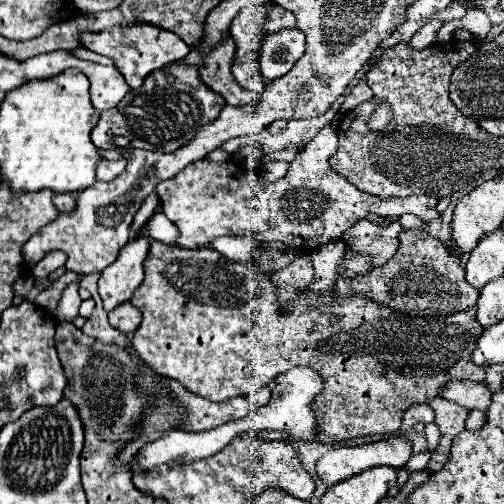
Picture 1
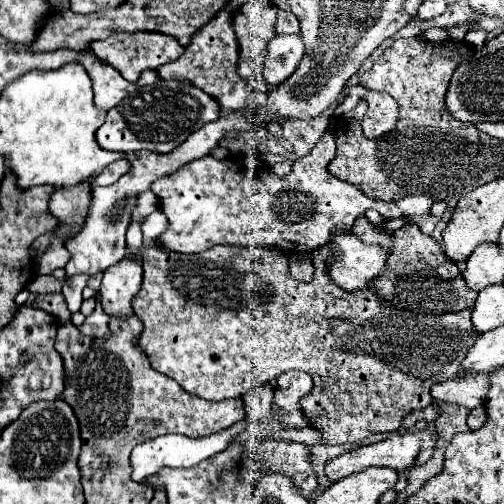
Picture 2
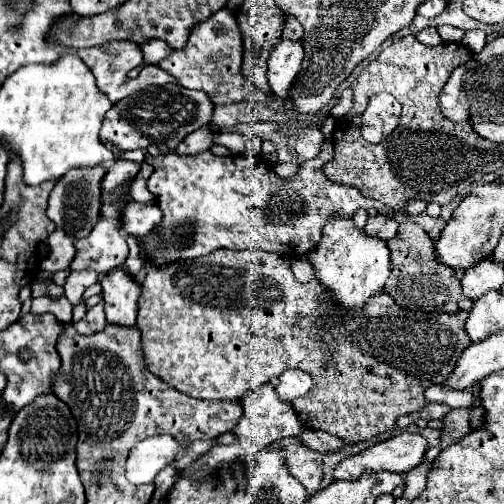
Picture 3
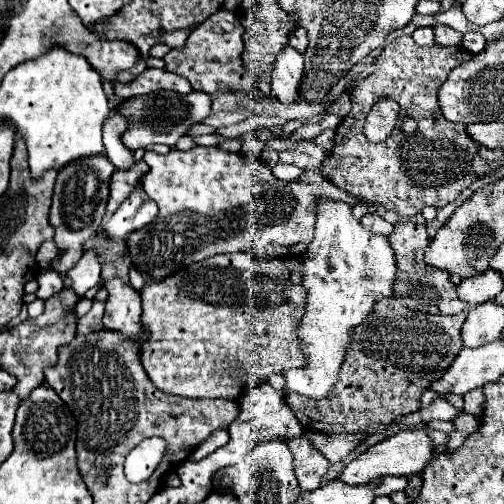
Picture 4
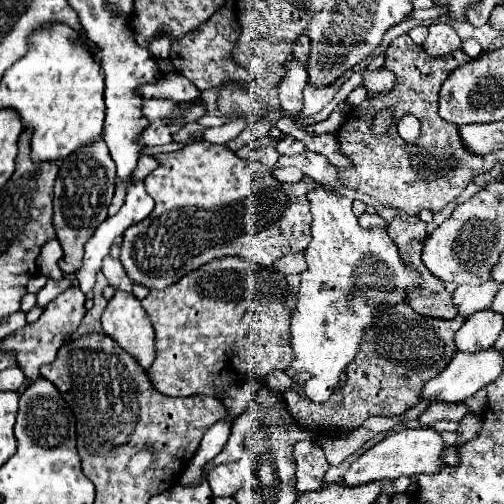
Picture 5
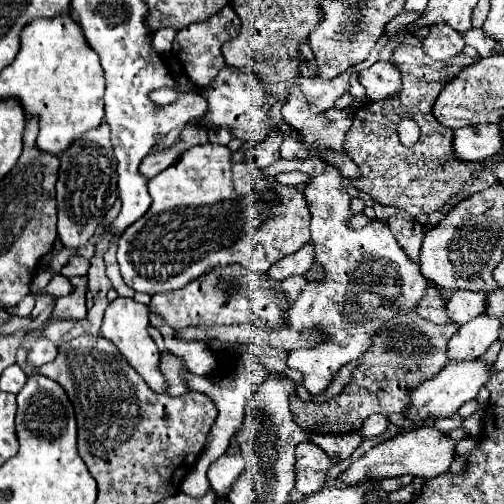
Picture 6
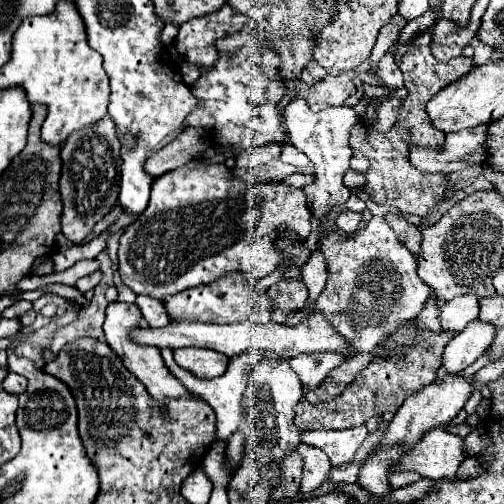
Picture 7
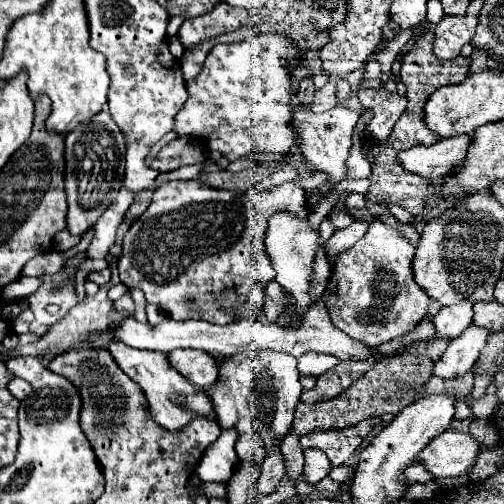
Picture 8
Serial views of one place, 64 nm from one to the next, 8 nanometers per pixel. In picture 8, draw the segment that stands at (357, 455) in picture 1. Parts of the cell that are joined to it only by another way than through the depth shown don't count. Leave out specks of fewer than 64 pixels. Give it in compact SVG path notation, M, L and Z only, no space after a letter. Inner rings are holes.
M448 430L436 436L432 444L420 452L418 462L424 462L434 478L464 476L474 468L476 456L482 452L482 448L484 446L476 442L472 434ZM342 464L342 466L334 466L328 476L330 476L334 482L346 482L346 480L352 478L352 472L354 472L354 470L352 470L350 466L344 466L344 464Z

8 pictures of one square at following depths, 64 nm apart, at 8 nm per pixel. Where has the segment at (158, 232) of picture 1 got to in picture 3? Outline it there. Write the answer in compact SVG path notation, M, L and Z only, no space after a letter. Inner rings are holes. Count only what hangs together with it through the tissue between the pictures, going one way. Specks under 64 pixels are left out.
M128 200L124 204L120 218L124 222L124 232L132 236L146 236L162 222L162 212L156 204L142 204L136 200Z

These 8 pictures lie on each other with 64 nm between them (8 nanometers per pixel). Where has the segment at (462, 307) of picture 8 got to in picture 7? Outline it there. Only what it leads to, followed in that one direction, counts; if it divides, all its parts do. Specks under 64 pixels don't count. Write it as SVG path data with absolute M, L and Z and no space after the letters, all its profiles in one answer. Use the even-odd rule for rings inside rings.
M472 294L458 296L450 302L446 302L440 310L442 330L450 330L450 332L458 334L468 326L468 322L478 318L478 312L480 312L480 306L478 306L476 296L472 296Z

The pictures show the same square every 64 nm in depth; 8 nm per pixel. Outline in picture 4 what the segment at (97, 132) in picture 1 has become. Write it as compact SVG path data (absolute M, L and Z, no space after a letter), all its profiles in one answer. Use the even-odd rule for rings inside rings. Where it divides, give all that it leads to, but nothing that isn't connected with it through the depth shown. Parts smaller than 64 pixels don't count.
M192 92L188 96L180 96L180 102L172 102L170 98L162 98L160 94L156 94L150 102L154 104L146 104L148 98L144 96L136 96L130 98L122 104L120 112L124 112L124 116L130 122L130 128L124 132L122 140L130 150L138 150L138 148L152 148L154 144L166 144L166 146L174 146L178 142L178 138L182 138L186 134L186 130L196 124L202 122L208 114L210 114L210 96L204 92ZM156 100L156 102L154 102ZM160 100L164 100L164 104L156 104Z

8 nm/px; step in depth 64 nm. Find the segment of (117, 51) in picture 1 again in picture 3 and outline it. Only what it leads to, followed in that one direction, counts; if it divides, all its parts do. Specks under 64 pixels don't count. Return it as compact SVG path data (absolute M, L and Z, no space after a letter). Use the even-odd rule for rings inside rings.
M150 40L140 48L144 54L144 62L148 62L148 64L158 64L160 60L164 60L172 52L172 48L162 40Z

